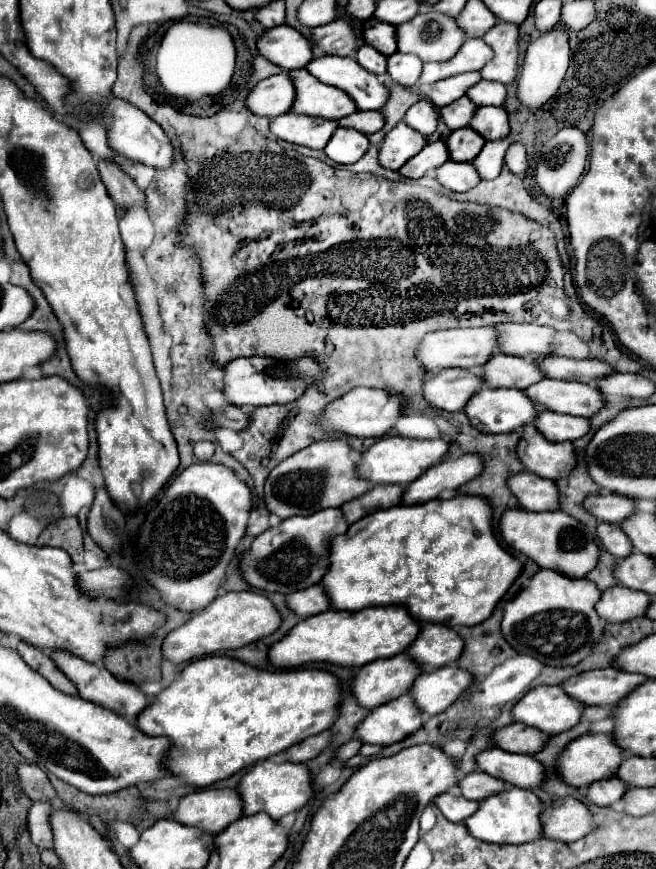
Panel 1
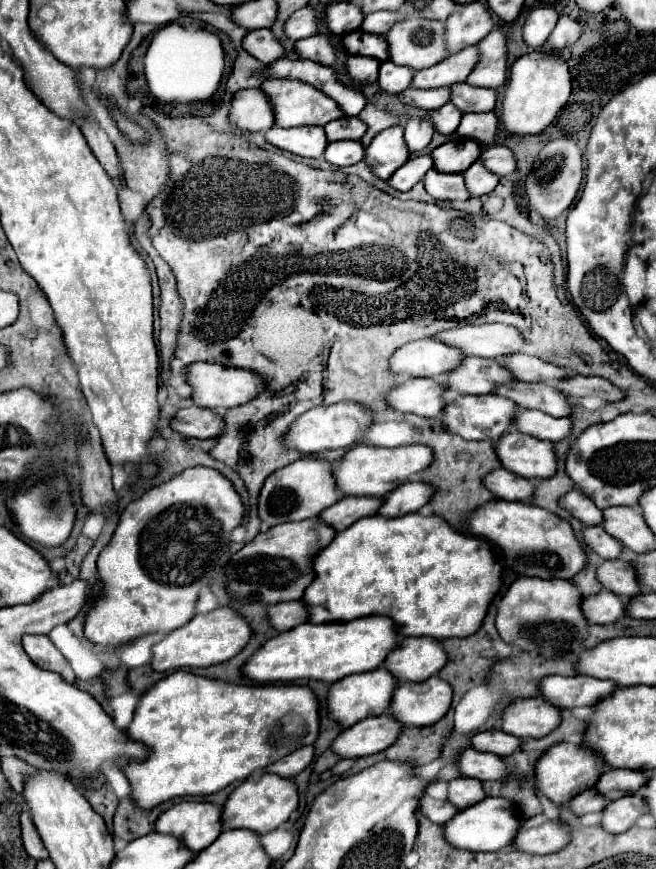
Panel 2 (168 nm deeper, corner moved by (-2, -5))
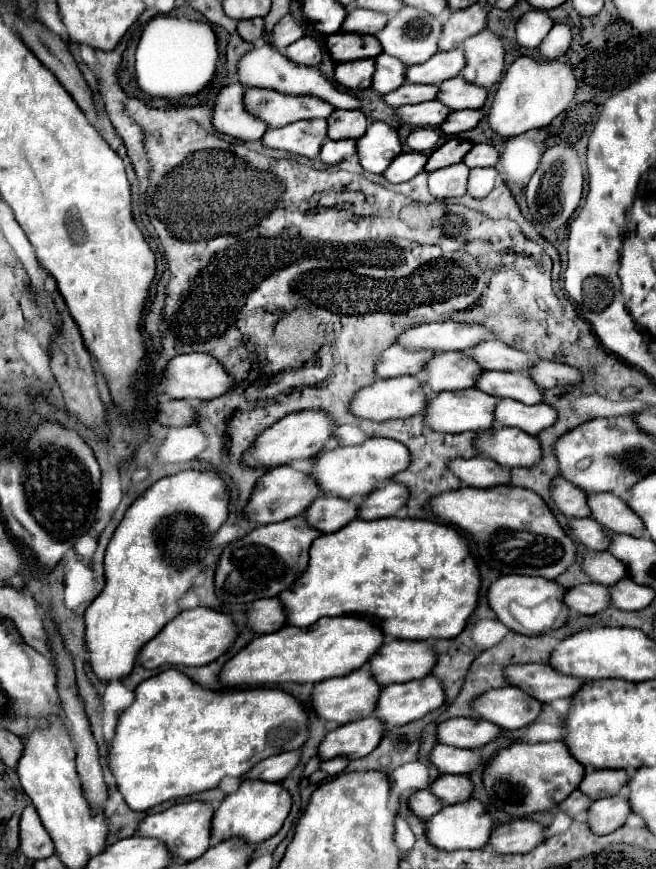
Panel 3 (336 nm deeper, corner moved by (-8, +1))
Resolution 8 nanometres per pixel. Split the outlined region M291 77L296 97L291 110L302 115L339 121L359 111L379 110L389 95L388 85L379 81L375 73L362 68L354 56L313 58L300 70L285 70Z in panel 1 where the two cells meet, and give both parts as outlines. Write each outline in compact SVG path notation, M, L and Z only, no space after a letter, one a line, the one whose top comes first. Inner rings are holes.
M354 56L313 58L305 69L317 81L345 91L359 111L379 110L388 99L388 85L362 68Z
M305 68L284 72L291 77L296 90L292 111L336 122L356 112L354 101L345 91L317 81Z

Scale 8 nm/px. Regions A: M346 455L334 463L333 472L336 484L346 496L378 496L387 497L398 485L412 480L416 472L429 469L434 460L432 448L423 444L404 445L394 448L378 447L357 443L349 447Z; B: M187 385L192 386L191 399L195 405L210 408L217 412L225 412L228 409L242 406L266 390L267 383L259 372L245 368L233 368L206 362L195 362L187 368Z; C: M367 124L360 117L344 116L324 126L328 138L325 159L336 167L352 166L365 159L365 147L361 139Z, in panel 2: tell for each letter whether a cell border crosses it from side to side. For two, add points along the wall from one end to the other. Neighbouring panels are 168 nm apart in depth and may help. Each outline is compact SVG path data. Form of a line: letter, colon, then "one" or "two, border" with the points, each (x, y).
A: one
B: one
C: two, border (360, 141), (357, 139), (338, 139), (329, 143)

